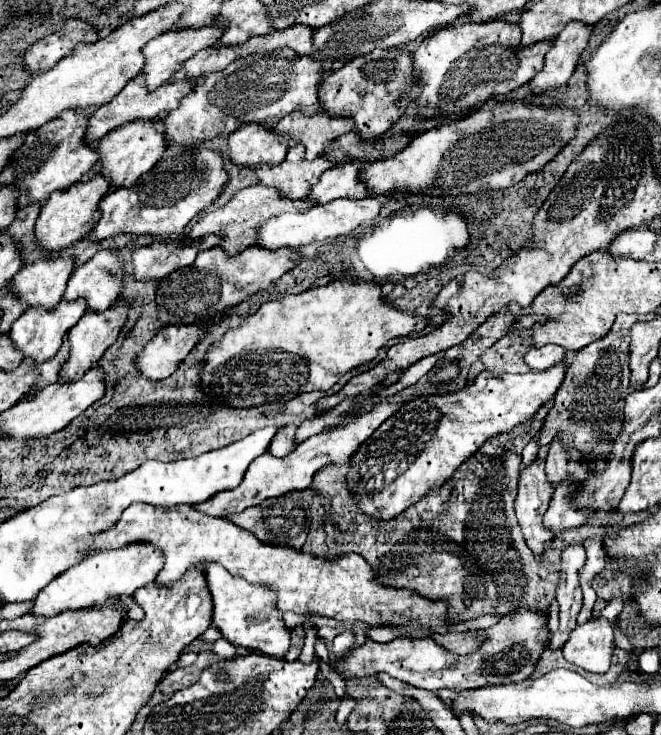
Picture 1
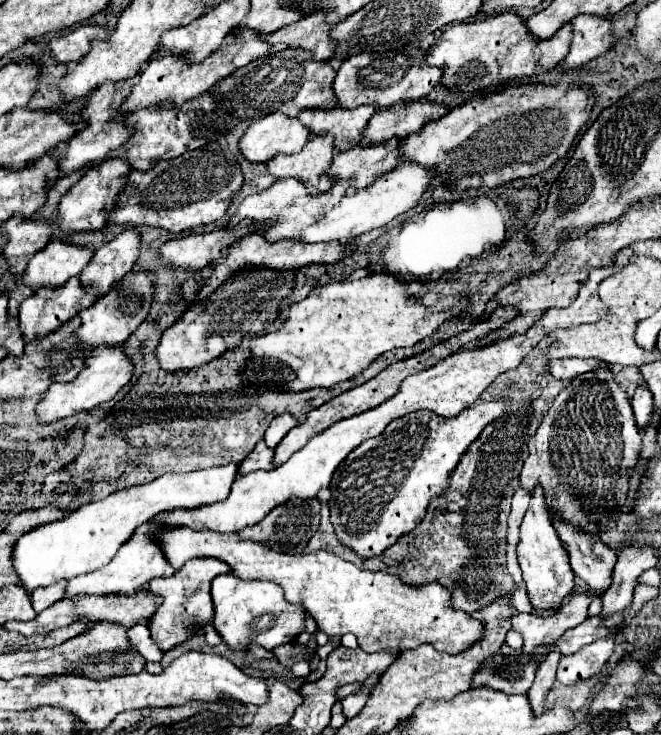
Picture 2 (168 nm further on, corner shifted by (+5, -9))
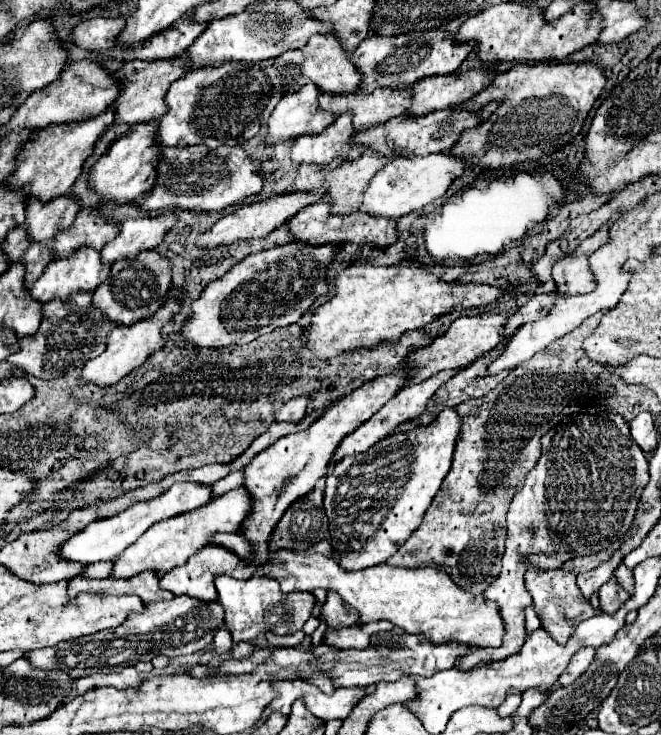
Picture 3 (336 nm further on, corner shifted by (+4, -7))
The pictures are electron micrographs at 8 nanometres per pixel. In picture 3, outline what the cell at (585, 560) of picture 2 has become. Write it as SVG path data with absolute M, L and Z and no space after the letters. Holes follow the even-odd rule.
M613 575L601 589L599 589L599 599L601 599L601 611L613 613L629 599L629 593L617 583L617 577Z

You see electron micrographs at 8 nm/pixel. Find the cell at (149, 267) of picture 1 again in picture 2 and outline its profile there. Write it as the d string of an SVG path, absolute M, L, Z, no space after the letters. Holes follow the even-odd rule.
M244 221L244 223L238 223L238 225L230 227L230 229L222 227L222 229L214 229L210 233L172 239L160 249L160 255L172 267L202 269L202 267L210 265L212 261L224 257L228 247L232 247L232 243L236 243L240 237L244 237L244 235L248 235L252 231L254 231L254 223Z

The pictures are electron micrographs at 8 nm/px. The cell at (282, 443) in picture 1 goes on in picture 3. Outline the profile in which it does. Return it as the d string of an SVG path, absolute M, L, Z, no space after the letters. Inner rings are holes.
M295 397L291 401L287 401L279 411L275 421L287 421L287 423L299 423L305 419L305 407L307 407L307 397Z

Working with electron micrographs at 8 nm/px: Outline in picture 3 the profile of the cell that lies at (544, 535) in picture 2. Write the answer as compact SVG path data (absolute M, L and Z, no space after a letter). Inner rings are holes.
M529 567L529 573L525 573L525 587L533 597L533 609L541 619L541 627L545 627L545 631L551 633L551 637L557 643L565 643L573 633L573 629L577 627L577 623L599 613L589 605L589 601L581 597L579 587L575 585L575 573L565 571L563 567L557 567L557 569Z

